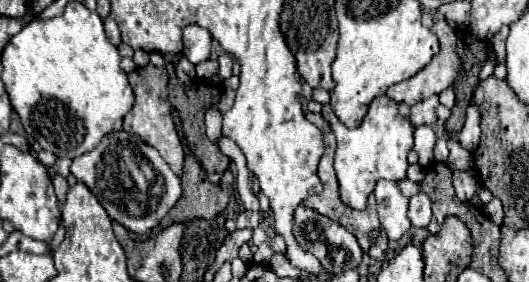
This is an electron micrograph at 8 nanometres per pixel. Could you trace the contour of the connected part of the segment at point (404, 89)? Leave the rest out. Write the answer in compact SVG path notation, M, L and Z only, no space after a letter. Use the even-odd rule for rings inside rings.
M439 16L431 30L439 38L439 52L415 76L411 76L409 80L403 80L399 84L389 86L387 96L391 100L413 106L413 104L417 104L417 102L421 102L433 94L441 94L457 78L459 56L455 52L457 36L455 36L453 28L445 22L443 16Z

